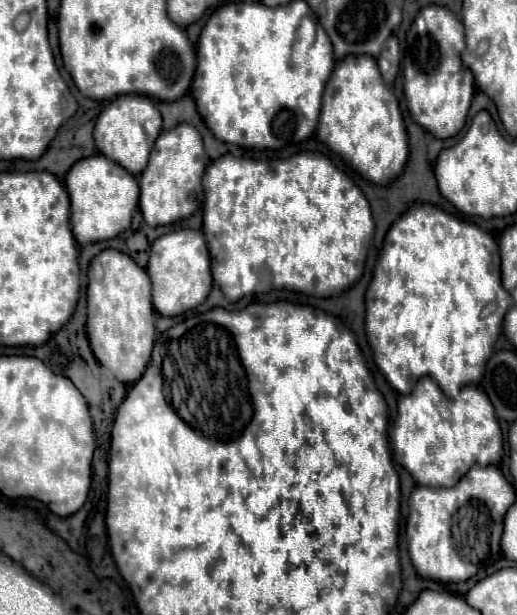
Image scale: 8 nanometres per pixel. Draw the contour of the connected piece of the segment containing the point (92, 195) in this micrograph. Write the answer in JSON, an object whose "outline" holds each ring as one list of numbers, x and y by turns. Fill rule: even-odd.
{"outline":[[103,154,83,158,67,172,65,186,71,198,73,236,79,246,111,240,131,226,131,218,139,202,139,184,135,176,123,166,117,166,117,162,105,158]]}

